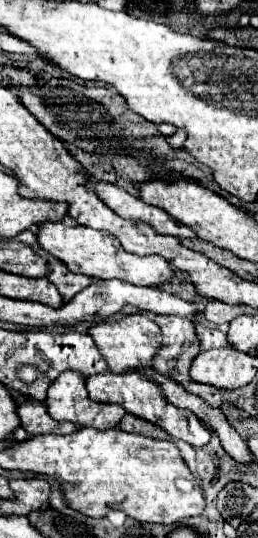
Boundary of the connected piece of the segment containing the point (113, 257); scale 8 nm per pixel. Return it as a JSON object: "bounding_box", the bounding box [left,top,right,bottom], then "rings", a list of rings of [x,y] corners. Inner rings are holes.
{"bounding_box":[37,222,173,286],"rings":[[[45,222],[39,226],[37,240],[43,250],[57,256],[67,264],[67,268],[75,274],[85,274],[91,278],[119,278],[123,282],[131,282],[135,286],[159,286],[173,276],[173,268],[161,256],[135,256],[125,252],[121,242],[101,230],[87,228],[87,226],[65,226],[63,222]]]}

